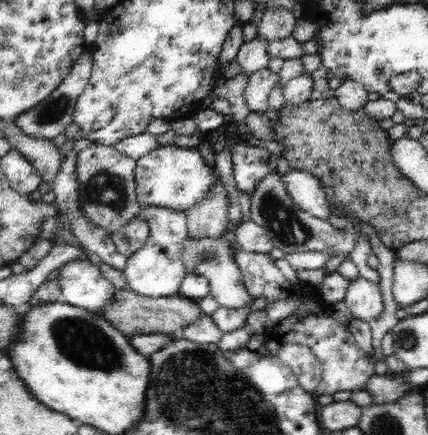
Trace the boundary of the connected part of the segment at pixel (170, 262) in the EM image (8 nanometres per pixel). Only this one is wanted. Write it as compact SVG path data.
M143 206L141 217L144 217L149 225L149 237L141 249L127 257L126 288L144 297L179 295L181 283L188 275L188 270L181 258L184 243L188 238L187 214L164 206Z

